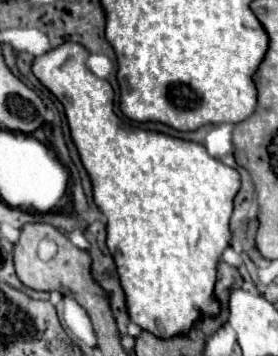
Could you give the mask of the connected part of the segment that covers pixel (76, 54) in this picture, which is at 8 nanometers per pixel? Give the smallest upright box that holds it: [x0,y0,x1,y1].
[31,42,241,338]

